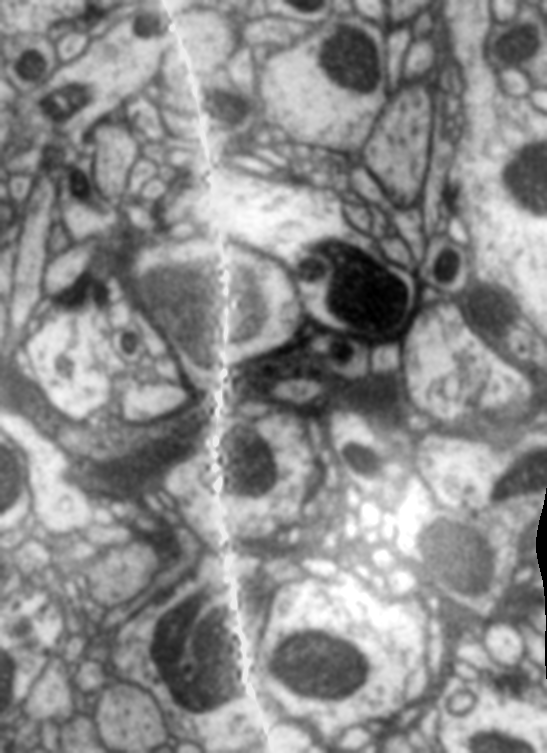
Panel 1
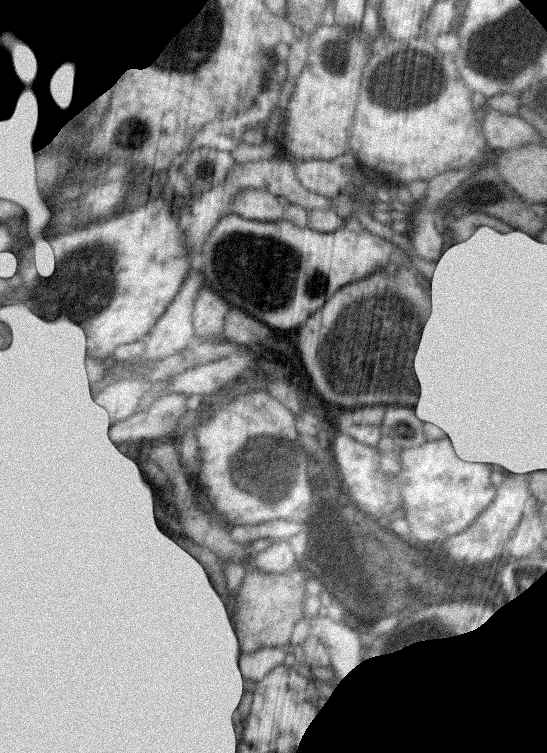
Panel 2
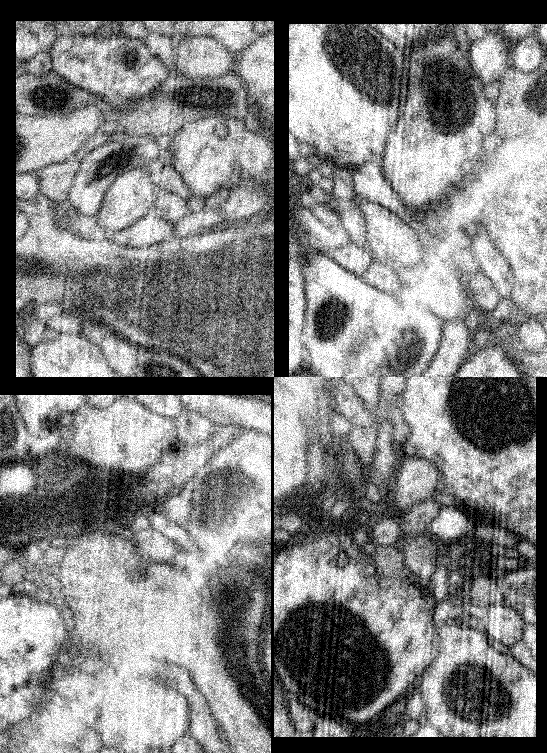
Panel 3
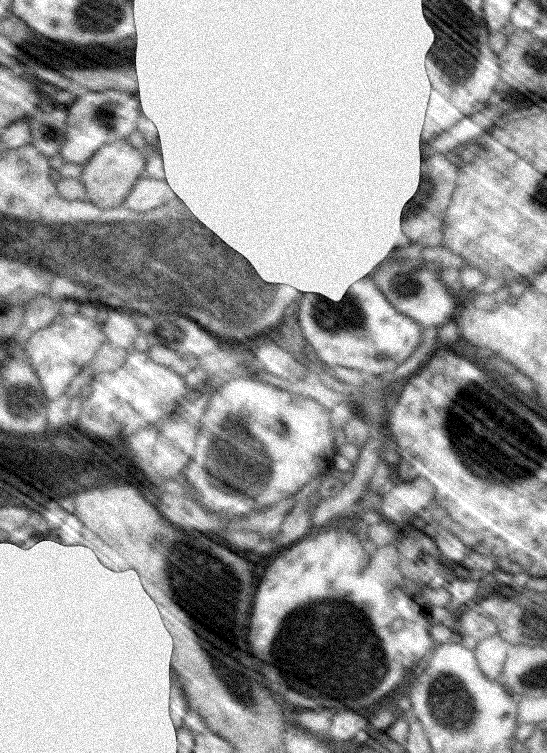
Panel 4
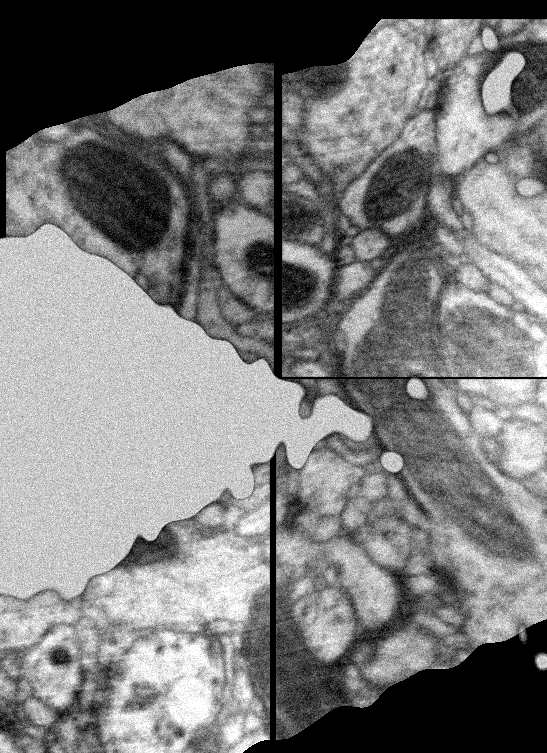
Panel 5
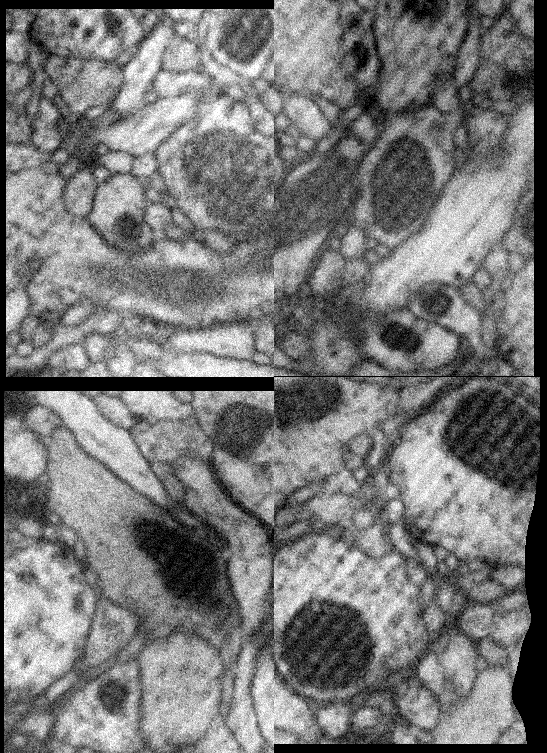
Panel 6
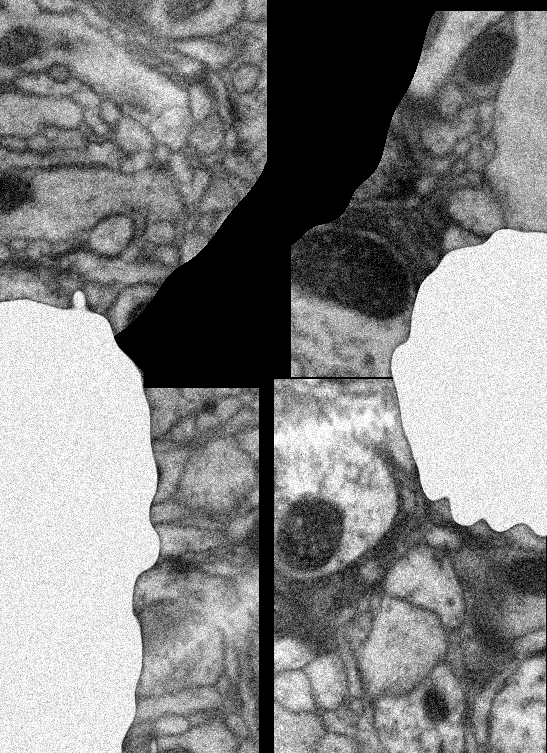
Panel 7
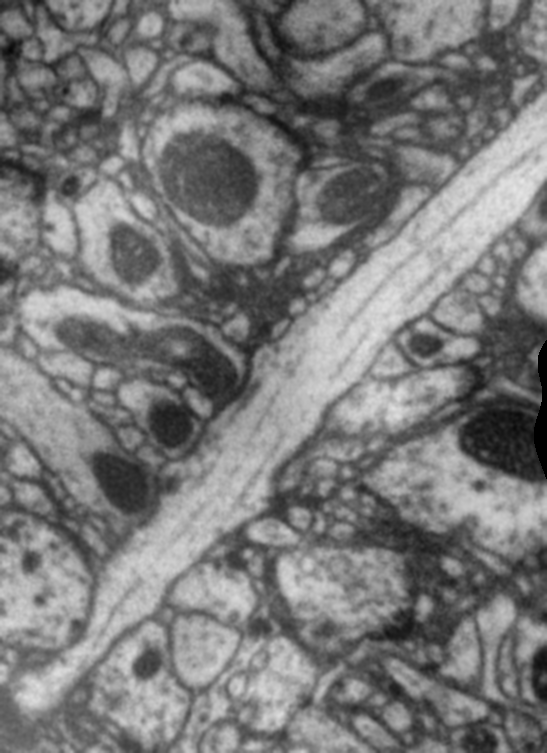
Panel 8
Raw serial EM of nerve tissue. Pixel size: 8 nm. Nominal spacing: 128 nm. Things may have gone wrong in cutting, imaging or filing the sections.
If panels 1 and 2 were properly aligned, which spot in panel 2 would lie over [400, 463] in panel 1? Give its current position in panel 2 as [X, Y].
[112, 377]

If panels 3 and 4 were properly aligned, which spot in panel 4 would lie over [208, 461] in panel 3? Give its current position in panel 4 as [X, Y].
[214, 420]

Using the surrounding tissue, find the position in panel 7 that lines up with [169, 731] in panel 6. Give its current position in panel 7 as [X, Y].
[376, 703]

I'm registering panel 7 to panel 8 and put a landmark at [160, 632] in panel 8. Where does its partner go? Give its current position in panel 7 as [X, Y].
[444, 655]

